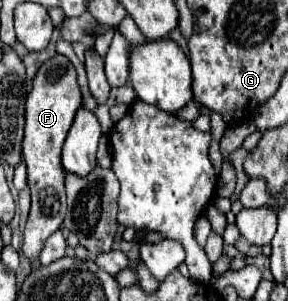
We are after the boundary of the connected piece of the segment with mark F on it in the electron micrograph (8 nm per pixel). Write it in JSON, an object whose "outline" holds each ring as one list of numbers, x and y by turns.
{"outline":[[54,55,42,63,32,81,32,91,26,97,26,125,22,157,28,167,28,187,32,193,32,209,24,229,22,253,32,265,40,265,38,257,46,239,60,229,66,215,66,193,64,193,64,167,62,167,62,145,70,131,74,113,82,105,80,87,76,83,76,71,64,55]]}

